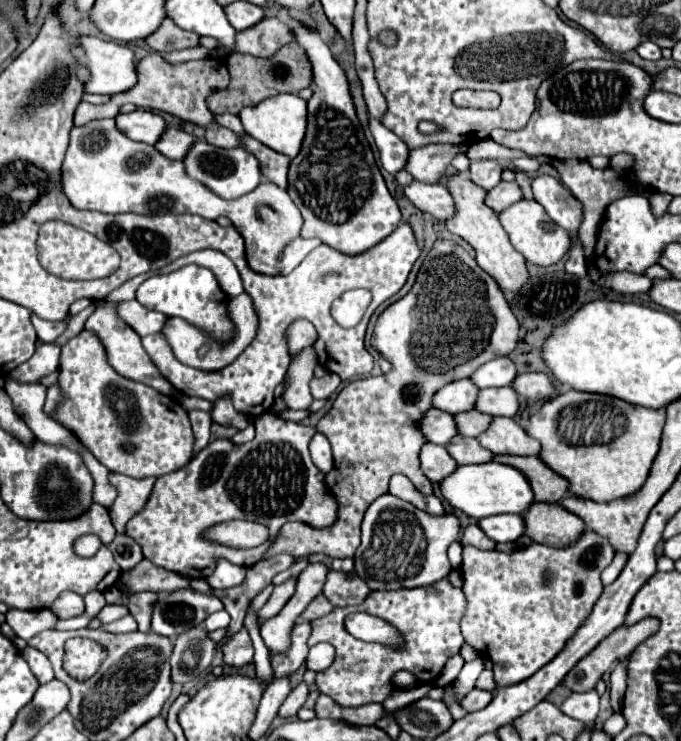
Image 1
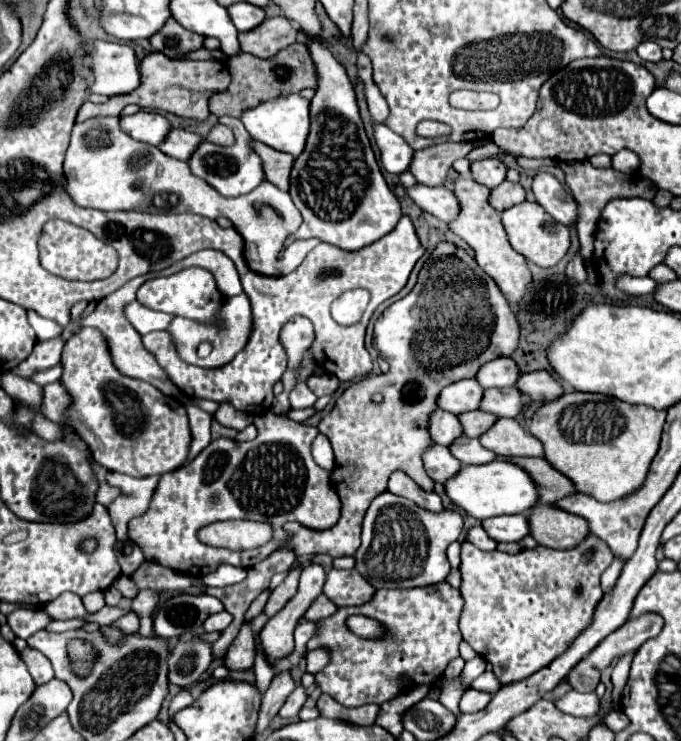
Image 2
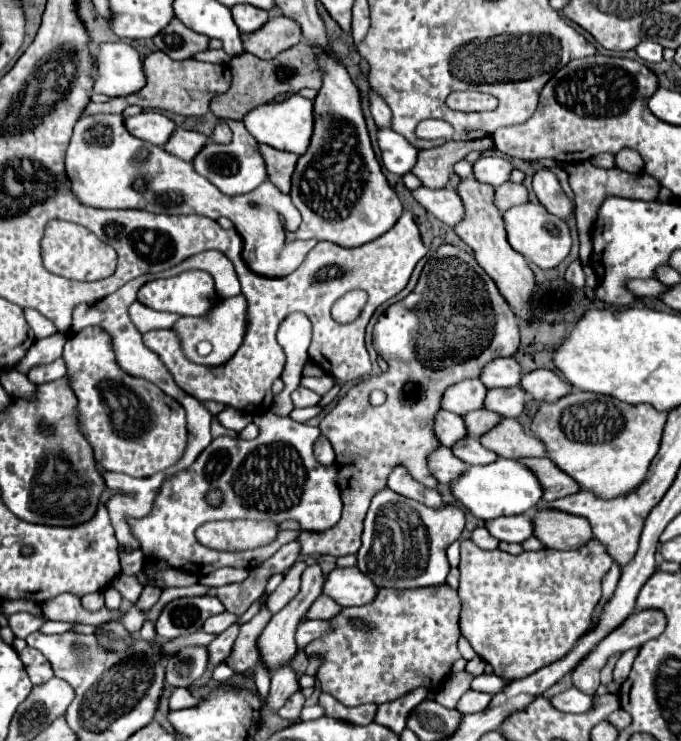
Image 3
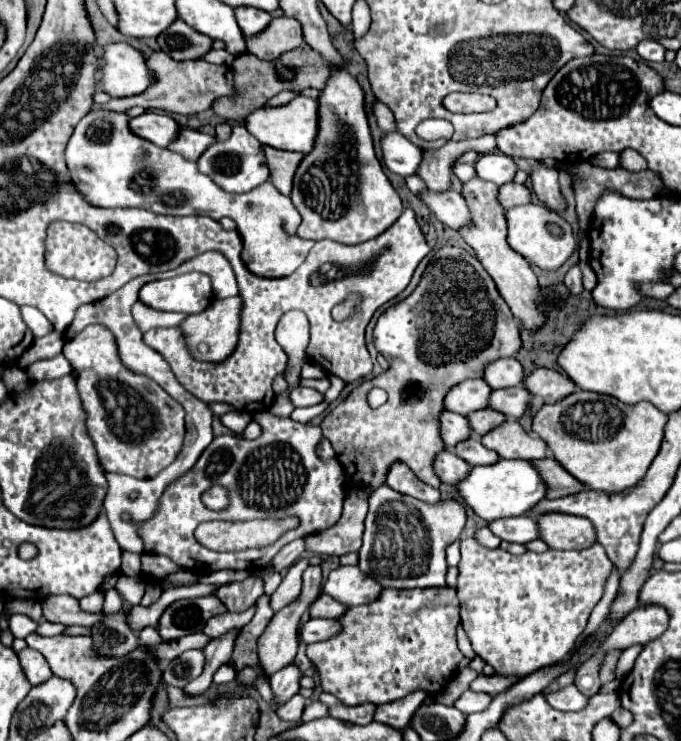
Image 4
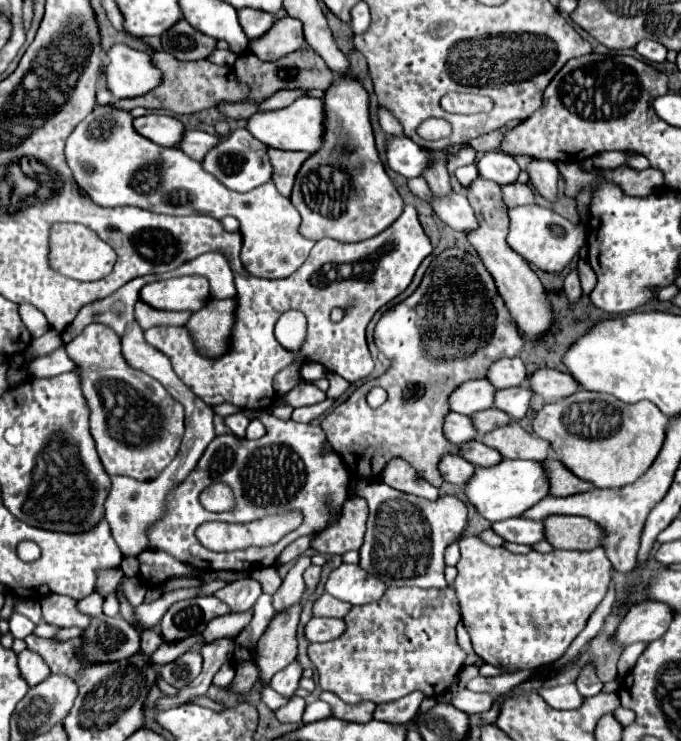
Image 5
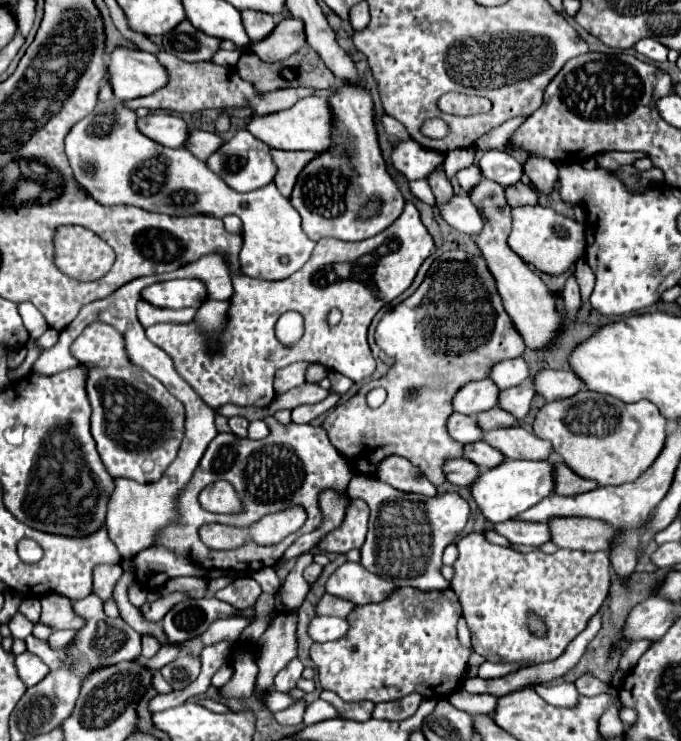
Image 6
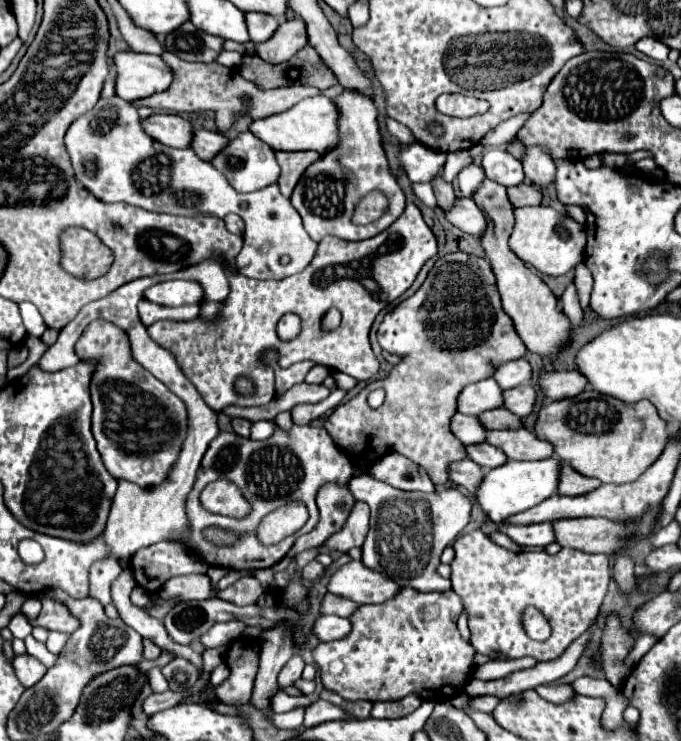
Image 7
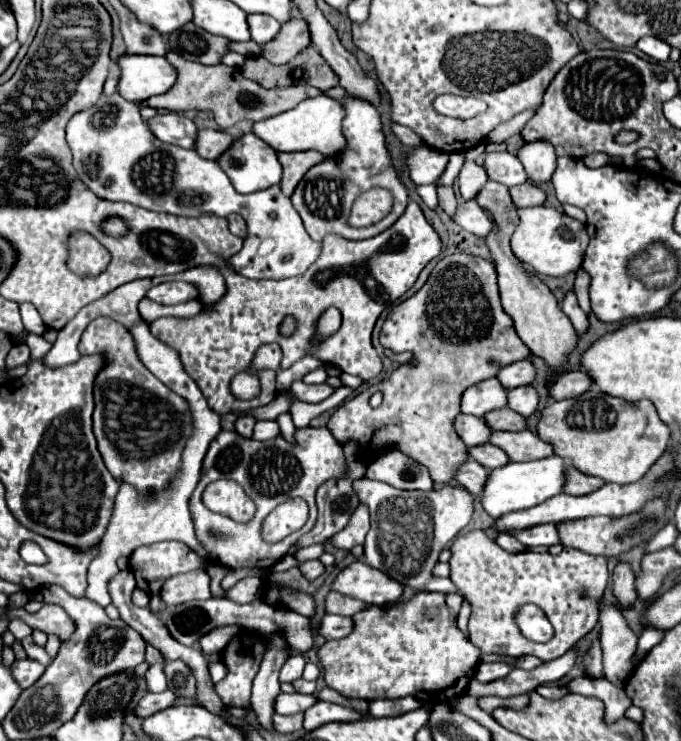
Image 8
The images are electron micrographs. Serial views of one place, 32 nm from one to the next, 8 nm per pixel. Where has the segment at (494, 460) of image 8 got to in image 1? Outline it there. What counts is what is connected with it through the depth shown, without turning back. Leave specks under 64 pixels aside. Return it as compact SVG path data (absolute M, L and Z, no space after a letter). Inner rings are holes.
M456 436L452 438L452 442L448 442L446 450L458 464L484 464L492 460L492 454L486 448L482 448L476 438Z

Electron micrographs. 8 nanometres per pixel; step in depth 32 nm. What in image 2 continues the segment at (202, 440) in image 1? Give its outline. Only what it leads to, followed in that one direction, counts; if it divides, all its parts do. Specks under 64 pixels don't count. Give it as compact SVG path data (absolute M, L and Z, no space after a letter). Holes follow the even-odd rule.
M186 406L186 410L188 410L190 430L192 430L192 446L190 446L190 460L192 460L210 444L212 416L196 406Z

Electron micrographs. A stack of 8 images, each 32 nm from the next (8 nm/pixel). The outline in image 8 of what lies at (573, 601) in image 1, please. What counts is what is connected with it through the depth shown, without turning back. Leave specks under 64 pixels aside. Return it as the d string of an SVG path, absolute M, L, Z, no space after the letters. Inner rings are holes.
M482 530L458 536L450 550L450 580L472 608L468 622L470 642L476 644L482 654L510 658L530 654L548 662L560 658L576 640L596 626L600 614L598 606L610 578L608 560L604 556L592 556L574 548L564 548L556 556L534 550L512 554L502 550ZM524 604L536 604L554 626L554 636L546 644L528 640L516 626L516 612Z

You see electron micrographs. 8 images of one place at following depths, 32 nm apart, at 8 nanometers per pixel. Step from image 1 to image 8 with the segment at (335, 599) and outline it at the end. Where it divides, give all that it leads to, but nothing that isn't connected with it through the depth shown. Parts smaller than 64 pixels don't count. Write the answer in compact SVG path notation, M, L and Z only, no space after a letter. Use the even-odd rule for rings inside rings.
M352 562L342 568L332 582L332 590L344 596L362 600L366 604L386 604L402 594L402 584L388 578L380 570L366 566L364 562Z

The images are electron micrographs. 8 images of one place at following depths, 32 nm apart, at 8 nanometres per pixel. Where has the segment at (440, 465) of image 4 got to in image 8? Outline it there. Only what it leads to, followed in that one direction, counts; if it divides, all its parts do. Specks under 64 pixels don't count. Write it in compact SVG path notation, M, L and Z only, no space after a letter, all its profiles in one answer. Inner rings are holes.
M468 458L468 462L464 462L464 466L460 466L460 470L456 470L456 482L460 486L464 486L472 496L480 496L482 486L488 478L488 470L484 470L484 466L480 466L476 460Z

